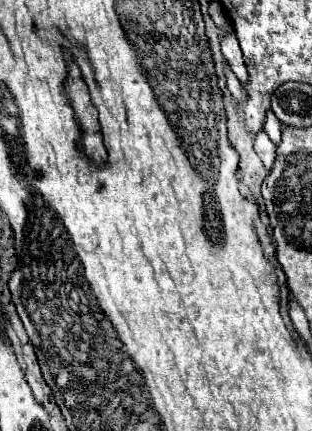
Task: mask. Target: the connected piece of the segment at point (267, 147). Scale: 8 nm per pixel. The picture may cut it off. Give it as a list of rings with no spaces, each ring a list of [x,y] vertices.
[[[261,131],[259,135],[255,135],[255,153],[261,157],[261,161],[263,161],[263,165],[267,169],[271,169],[271,165],[275,161],[275,149],[277,149],[277,145],[267,139],[265,131]]]

